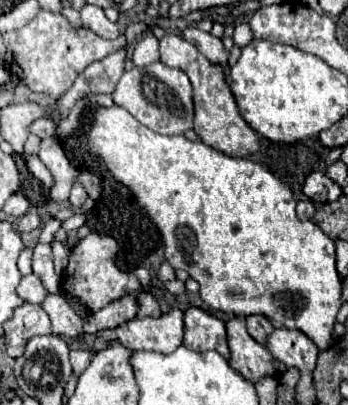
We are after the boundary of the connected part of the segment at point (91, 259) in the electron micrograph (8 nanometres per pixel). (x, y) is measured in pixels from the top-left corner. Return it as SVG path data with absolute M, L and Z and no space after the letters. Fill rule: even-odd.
M91 232L89 236L81 238L71 248L71 254L69 254L71 268L67 264L67 268L65 268L63 276L61 276L63 292L69 294L69 296L75 296L89 312L97 312L97 310L105 308L107 304L111 304L111 302L115 302L115 300L119 300L119 298L123 298L123 296L137 290L137 318L145 318L145 316L159 318L161 308L159 308L159 302L151 296L151 292L141 288L139 278L135 274L127 274L127 272L121 272L117 268L117 264L115 264L117 250L119 250L119 244L111 236Z

